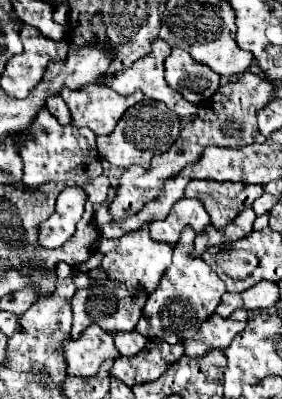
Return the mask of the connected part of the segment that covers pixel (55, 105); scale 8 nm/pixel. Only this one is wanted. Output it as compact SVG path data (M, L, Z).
M52 96L52 98L48 98L46 108L48 108L48 112L50 112L52 116L58 118L58 122L60 122L61 125L64 126L71 123L71 114L69 109L66 108L62 96Z

